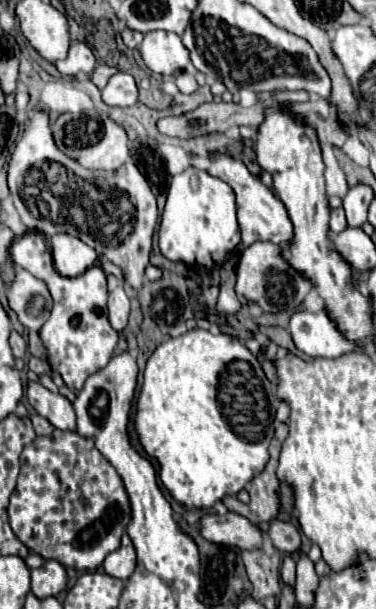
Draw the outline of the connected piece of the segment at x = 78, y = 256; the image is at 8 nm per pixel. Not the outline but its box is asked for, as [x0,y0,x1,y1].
[50,233,98,277]

